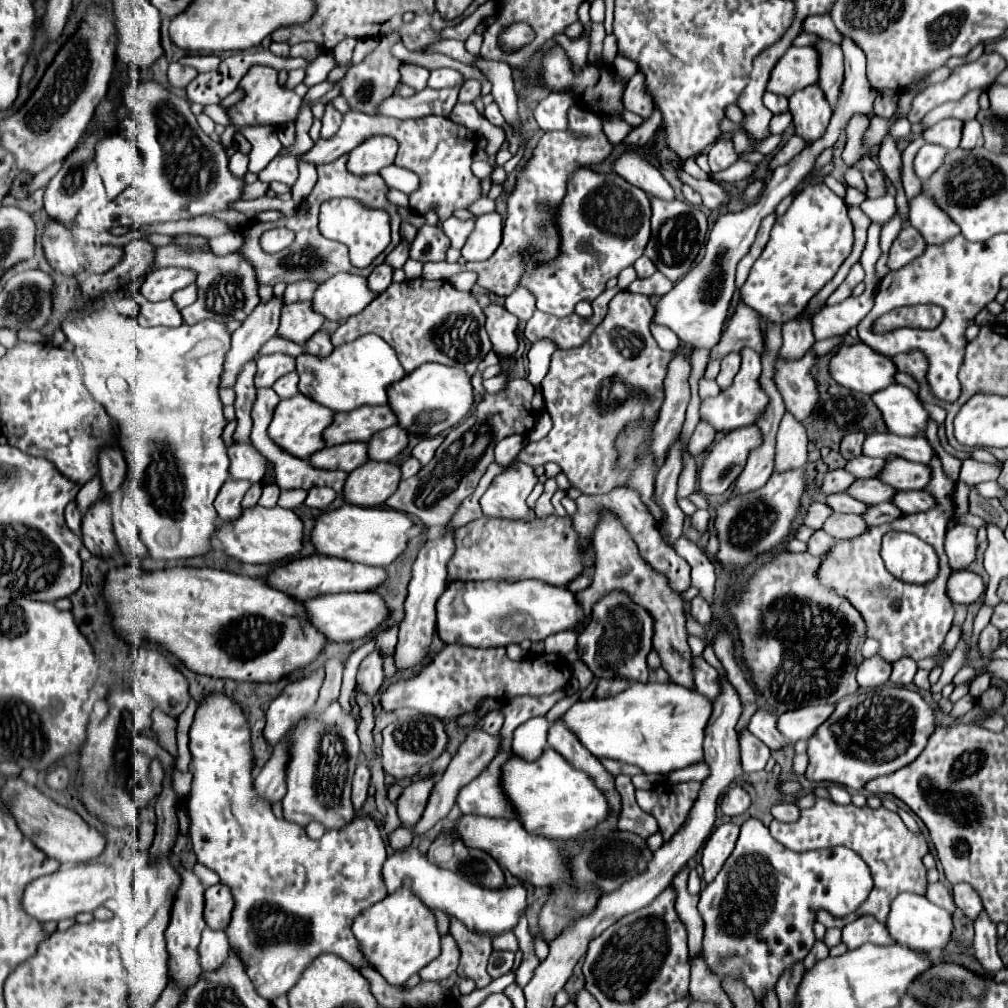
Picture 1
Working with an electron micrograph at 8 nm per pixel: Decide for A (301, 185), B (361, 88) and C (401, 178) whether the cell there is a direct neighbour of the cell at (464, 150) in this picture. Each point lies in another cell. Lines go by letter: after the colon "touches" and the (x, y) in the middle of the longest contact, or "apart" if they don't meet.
A: touches (308, 161)
B: touches (363, 113)
C: touches (420, 181)

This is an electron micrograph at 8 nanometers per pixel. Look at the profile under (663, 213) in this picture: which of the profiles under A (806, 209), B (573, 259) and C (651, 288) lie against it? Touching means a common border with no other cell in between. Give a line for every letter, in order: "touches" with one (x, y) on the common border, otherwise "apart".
A: apart
B: touches (649, 225)
C: touches (665, 276)

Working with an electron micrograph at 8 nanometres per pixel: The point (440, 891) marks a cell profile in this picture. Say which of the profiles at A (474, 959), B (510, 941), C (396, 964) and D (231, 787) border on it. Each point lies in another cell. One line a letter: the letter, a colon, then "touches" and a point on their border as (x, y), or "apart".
A: touches (470, 929)
B: touches (503, 933)
C: touches (418, 897)
D: touches (382, 876)

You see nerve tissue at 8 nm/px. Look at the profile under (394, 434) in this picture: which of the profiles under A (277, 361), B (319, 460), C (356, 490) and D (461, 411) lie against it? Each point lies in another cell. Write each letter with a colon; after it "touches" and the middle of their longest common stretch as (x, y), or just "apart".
A: apart
B: touches (368, 451)
C: touches (381, 460)
D: touches (403, 429)

